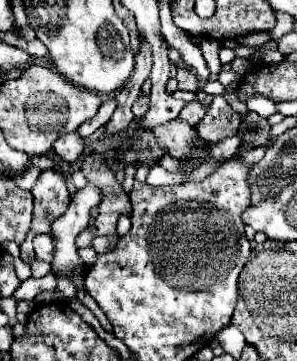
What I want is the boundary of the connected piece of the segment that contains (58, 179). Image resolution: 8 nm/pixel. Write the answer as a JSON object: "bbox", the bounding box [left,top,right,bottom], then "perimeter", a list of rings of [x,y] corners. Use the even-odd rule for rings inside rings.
{"bbox":[20,171,70,261],"perimeter":[[[42,171],[38,177],[38,183],[32,187],[34,195],[34,217],[32,217],[32,229],[26,235],[26,241],[22,243],[20,249],[20,259],[24,261],[26,257],[34,257],[32,251],[32,239],[40,233],[50,233],[50,225],[66,213],[68,203],[70,203],[70,191],[66,187],[66,179],[54,171]]]}

